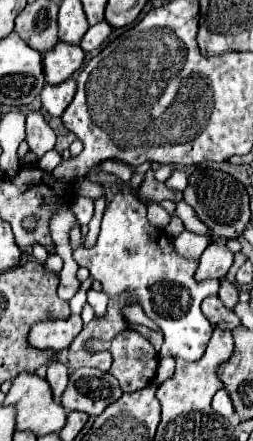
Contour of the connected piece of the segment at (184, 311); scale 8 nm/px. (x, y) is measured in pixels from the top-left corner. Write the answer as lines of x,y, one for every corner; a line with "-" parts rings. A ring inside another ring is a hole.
120,188
114,200
108,204
102,230
92,248
84,244
74,250
74,260
90,270
90,276
102,284
108,296
132,294
144,308
146,316
154,320
164,332
164,344
160,358
182,358
194,362
202,358
212,326
200,310
200,302
206,296
214,296
220,290
220,280
194,280
196,260
180,258
174,252
174,244
166,234
146,220
146,206
126,188

